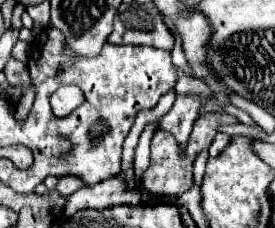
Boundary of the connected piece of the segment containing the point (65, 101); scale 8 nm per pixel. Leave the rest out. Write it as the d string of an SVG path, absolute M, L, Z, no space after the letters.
M61 85L50 97L53 113L57 117L69 115L81 103L83 103L83 93L77 87L73 87L73 85Z

